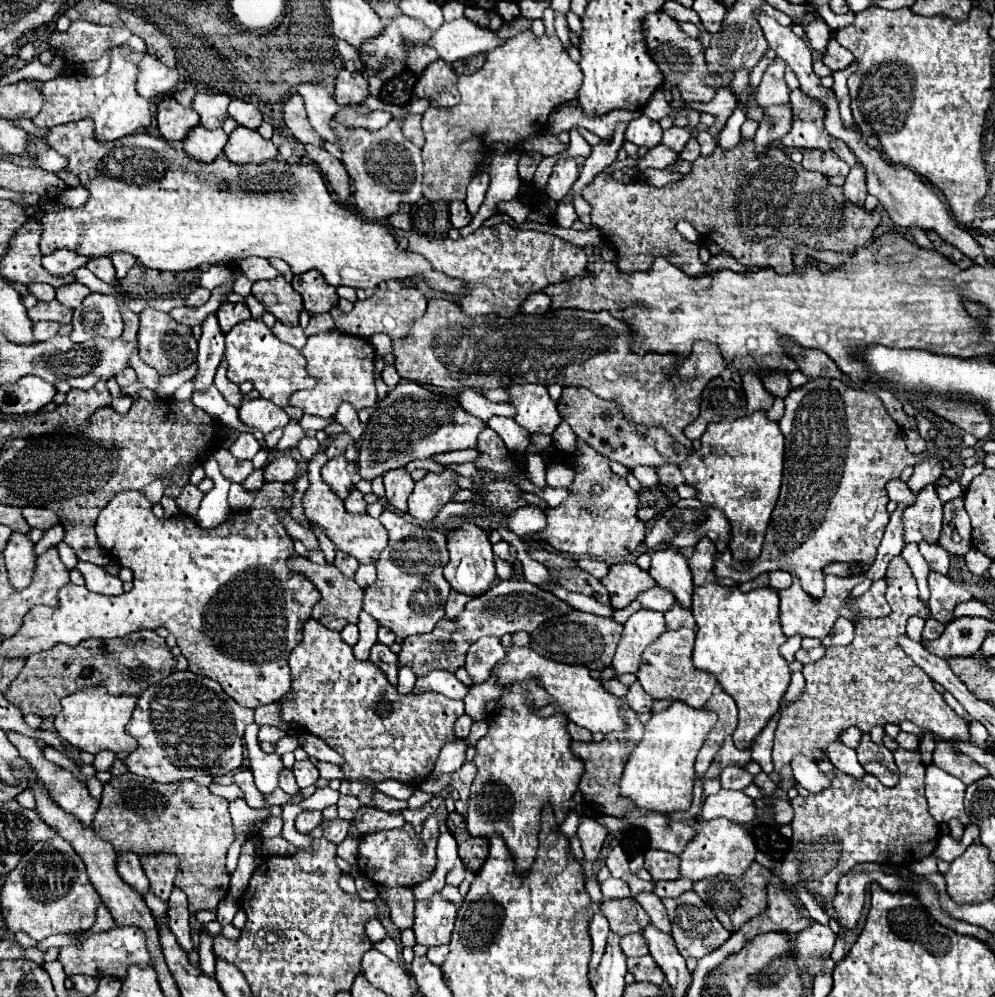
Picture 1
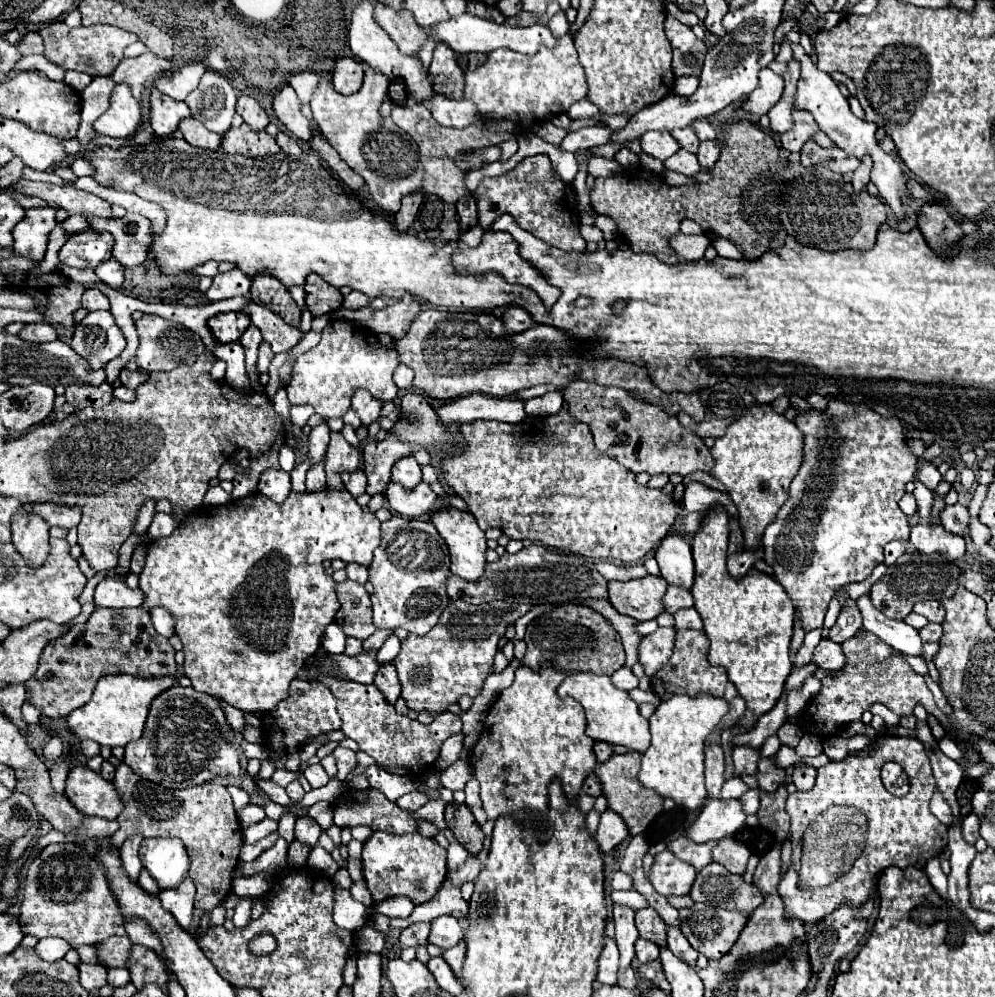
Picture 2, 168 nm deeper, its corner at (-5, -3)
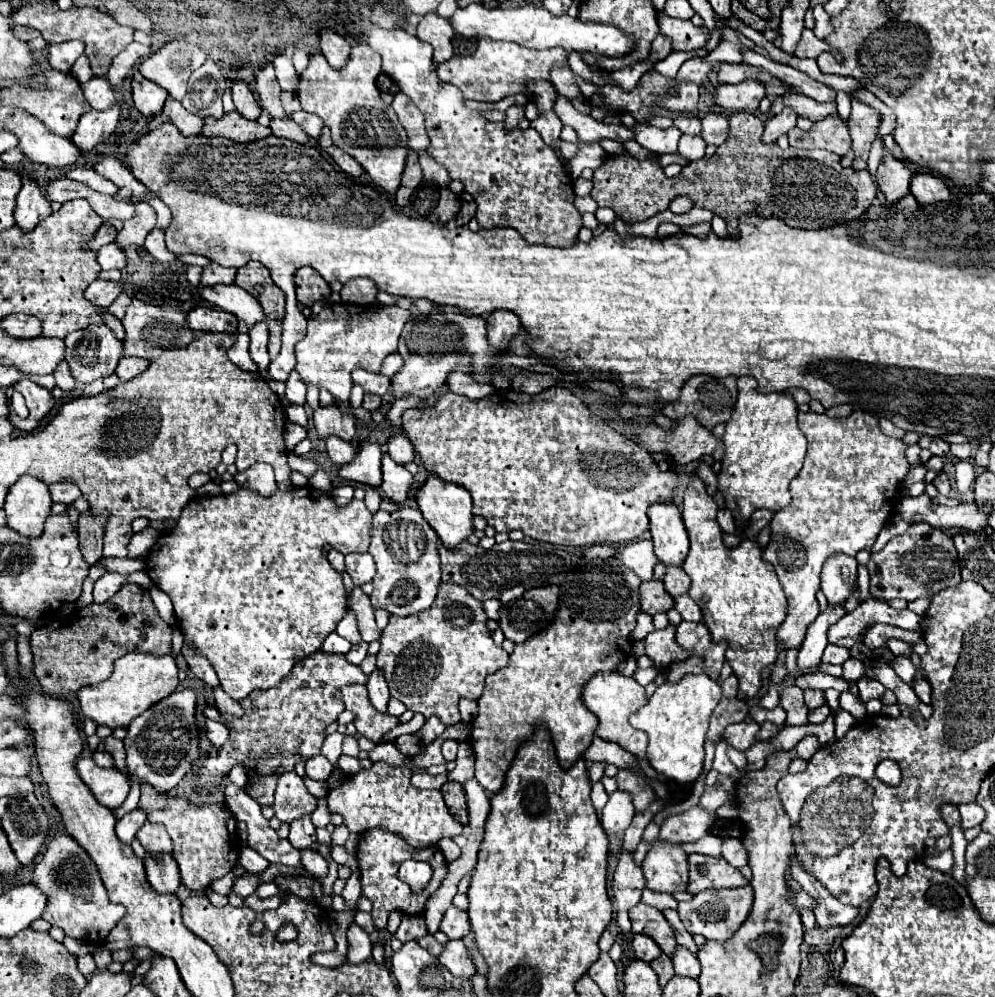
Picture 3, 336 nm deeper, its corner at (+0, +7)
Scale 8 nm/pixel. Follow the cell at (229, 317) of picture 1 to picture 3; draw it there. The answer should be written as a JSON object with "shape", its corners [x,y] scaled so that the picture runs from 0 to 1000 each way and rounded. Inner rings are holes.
{"shape":[[[200,307],[192,311],[188,321],[194,331],[204,331],[204,333],[238,333],[238,325],[240,325],[240,321],[232,313],[224,313],[220,309],[208,309],[208,307]]]}

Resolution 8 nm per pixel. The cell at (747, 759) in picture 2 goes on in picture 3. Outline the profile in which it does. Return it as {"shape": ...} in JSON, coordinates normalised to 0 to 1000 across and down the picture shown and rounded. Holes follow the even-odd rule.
{"shape":[[[743,724],[743,726],[735,726],[729,730],[729,736],[727,736],[727,742],[737,748],[739,752],[753,752],[759,744],[761,744],[761,734],[763,734],[763,726],[755,724],[755,726],[749,726],[749,724]]]}

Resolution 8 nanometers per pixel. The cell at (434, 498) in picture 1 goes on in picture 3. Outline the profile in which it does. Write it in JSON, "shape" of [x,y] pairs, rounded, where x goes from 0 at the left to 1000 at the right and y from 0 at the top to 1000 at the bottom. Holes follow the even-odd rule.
{"shape":[[[385,455],[385,469],[383,471],[385,471],[383,491],[387,493],[387,499],[391,499],[393,504],[399,504],[399,506],[405,506],[411,499],[415,475],[407,467],[395,463],[391,459],[391,455]]]}

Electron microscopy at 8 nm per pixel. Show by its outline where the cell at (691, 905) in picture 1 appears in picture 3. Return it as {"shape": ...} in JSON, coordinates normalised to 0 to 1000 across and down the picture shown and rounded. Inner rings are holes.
{"shape":[[[747,889],[747,891],[737,891],[737,893],[707,893],[696,899],[692,905],[682,905],[680,915],[684,925],[694,937],[705,937],[709,943],[721,943],[721,945],[731,945],[741,931],[749,925],[753,913],[757,907],[757,891]]]}

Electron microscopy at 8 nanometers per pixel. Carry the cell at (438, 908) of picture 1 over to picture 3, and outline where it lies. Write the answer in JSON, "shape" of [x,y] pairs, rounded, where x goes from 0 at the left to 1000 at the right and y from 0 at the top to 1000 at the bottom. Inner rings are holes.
{"shape":[[[453,909],[447,915],[441,933],[445,937],[449,937],[449,941],[465,941],[465,939],[469,939],[473,935],[473,929],[471,929],[471,923],[465,919],[465,915],[459,913],[457,909]]]}

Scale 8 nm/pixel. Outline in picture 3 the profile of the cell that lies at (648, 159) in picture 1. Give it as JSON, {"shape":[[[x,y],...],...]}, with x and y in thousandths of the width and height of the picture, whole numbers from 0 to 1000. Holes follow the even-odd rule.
{"shape":[[[684,136],[682,142],[682,150],[680,150],[686,158],[694,160],[705,160],[709,154],[709,142],[703,136]]]}

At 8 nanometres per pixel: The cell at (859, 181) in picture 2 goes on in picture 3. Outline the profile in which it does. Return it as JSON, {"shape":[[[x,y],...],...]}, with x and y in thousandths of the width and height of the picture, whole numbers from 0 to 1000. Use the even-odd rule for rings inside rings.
{"shape":[[[855,96],[855,100],[857,100],[857,108],[855,108],[855,126],[853,126],[853,130],[855,130],[855,138],[857,138],[857,152],[859,152],[859,160],[857,160],[857,171],[869,171],[871,169],[871,156],[873,156],[873,148],[875,148],[875,142],[879,140],[877,138],[877,134],[881,134],[881,126],[883,126],[883,114],[877,110],[877,108],[873,108],[871,104],[865,104],[863,100],[859,100],[857,96]]]}

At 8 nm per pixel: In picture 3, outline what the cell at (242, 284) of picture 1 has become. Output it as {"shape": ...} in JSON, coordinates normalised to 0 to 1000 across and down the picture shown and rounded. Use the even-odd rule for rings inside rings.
{"shape":[[[210,265],[206,271],[204,271],[204,277],[202,277],[202,287],[206,289],[212,289],[212,287],[218,287],[218,285],[234,285],[236,283],[236,269],[226,269],[226,267],[220,267],[220,265]]]}

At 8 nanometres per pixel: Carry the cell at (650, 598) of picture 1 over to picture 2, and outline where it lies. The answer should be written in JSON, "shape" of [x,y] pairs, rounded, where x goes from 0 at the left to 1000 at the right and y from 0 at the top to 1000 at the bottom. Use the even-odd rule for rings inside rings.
{"shape":[[[671,588],[671,594],[667,598],[669,614],[679,616],[681,612],[693,610],[695,606],[697,606],[697,600],[695,600],[693,592],[687,592],[687,590],[681,590],[681,588]]]}

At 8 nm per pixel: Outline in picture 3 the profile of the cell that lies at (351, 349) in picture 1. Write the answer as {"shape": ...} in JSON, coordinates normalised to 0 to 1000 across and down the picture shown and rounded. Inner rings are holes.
{"shape":[[[349,305],[328,306],[319,319],[311,319],[309,325],[309,335],[303,343],[296,347],[296,357],[298,357],[298,367],[296,373],[303,377],[307,387],[315,387],[319,391],[331,391],[337,401],[341,401],[341,409],[345,415],[351,415],[351,387],[353,387],[353,373],[357,369],[367,369],[375,375],[383,373],[385,361],[399,353],[399,341],[403,337],[403,331],[407,323],[413,319],[411,311],[405,311],[401,307],[349,307]]]}

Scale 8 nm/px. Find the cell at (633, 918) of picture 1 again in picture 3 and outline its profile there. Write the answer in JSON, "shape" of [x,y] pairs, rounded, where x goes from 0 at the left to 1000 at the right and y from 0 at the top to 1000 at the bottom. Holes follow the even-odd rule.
{"shape":[[[642,905],[640,909],[636,909],[632,913],[632,921],[634,921],[638,937],[654,939],[670,959],[676,957],[676,953],[680,949],[676,933],[674,933],[672,925],[668,923],[668,919],[660,911]]]}

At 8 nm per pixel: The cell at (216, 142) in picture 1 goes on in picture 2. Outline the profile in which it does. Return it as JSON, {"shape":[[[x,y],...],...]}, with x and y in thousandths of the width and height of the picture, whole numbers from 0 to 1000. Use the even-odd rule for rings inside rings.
{"shape":[[[195,118],[183,120],[181,126],[179,126],[179,130],[183,132],[185,140],[191,142],[193,146],[209,148],[209,150],[219,150],[219,148],[221,148],[223,136],[217,134],[217,132],[211,132],[209,128],[205,128],[205,124],[201,124],[201,122],[195,120]]]}

